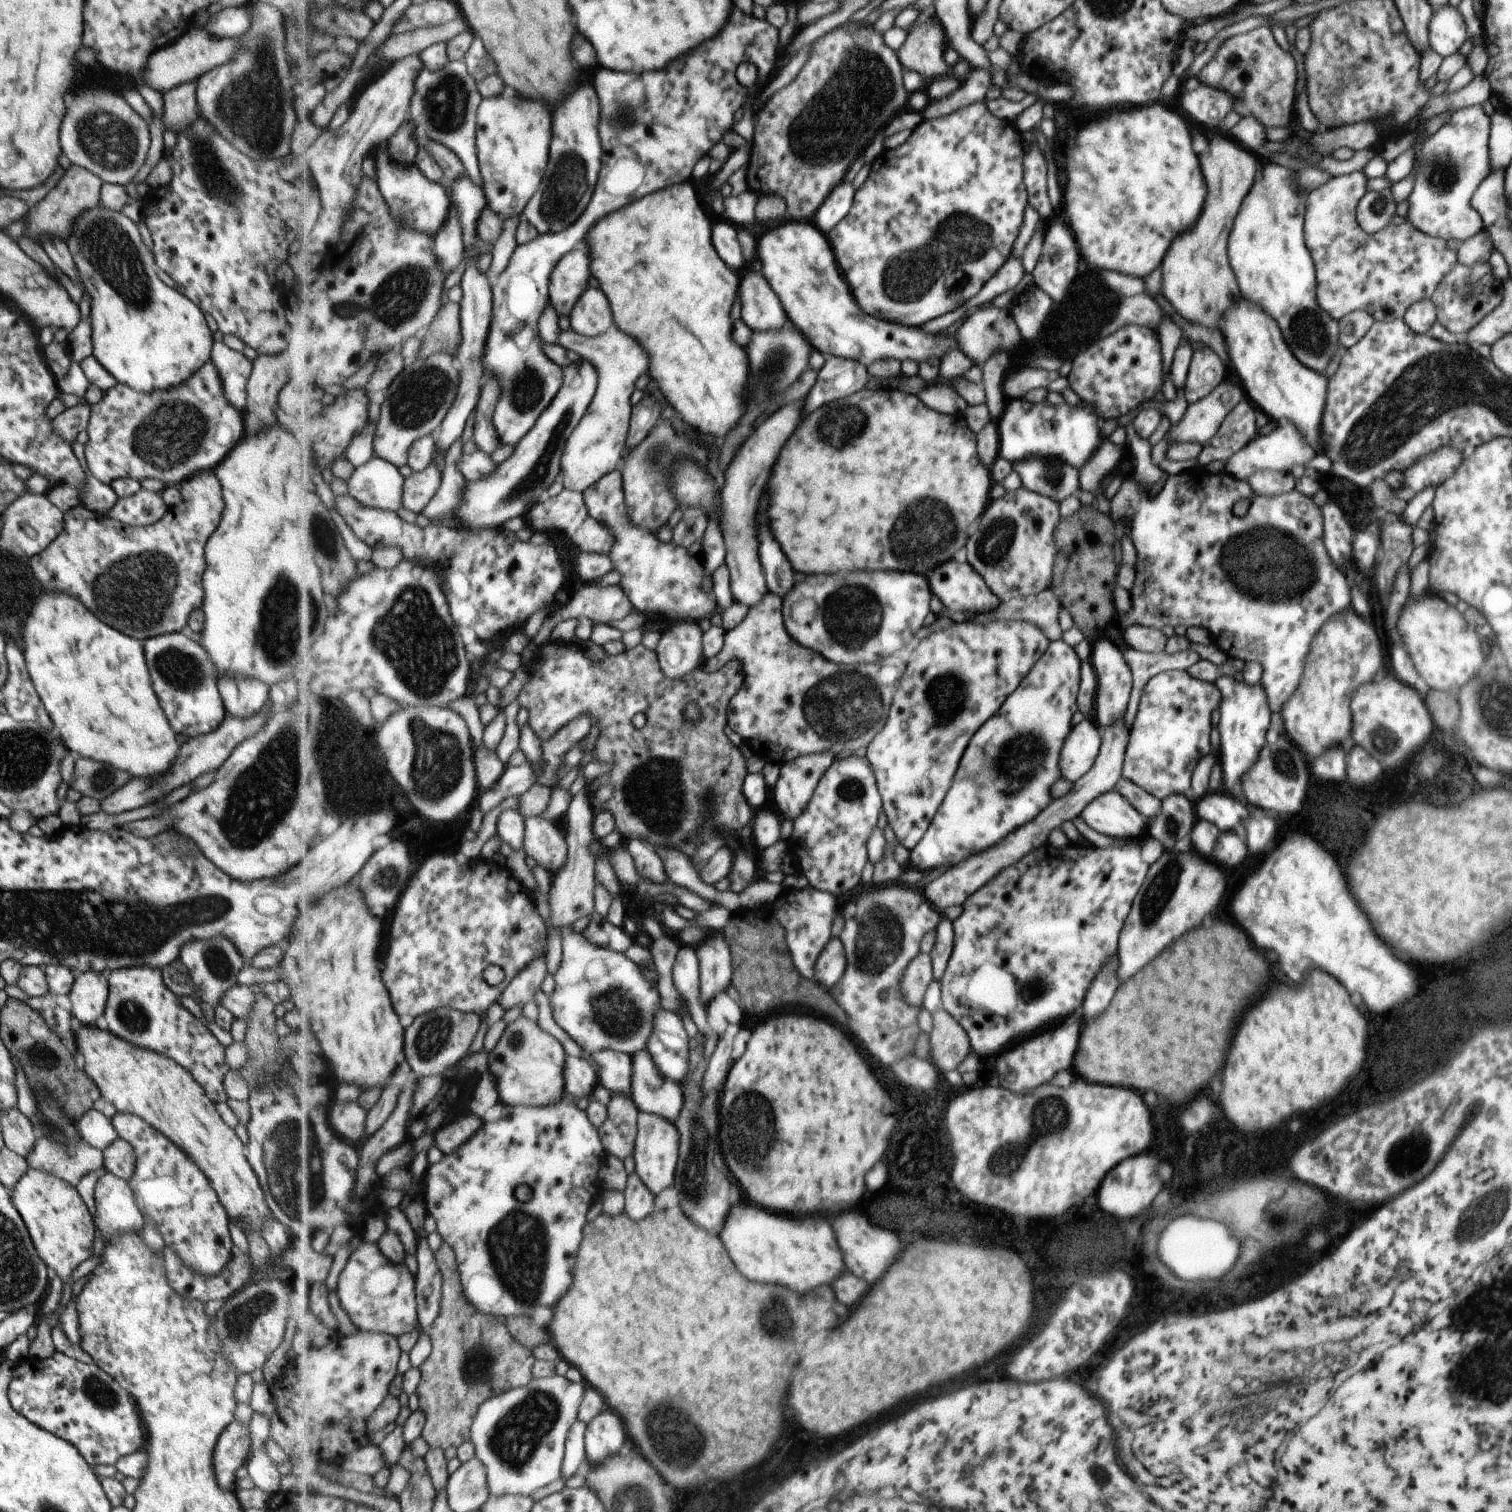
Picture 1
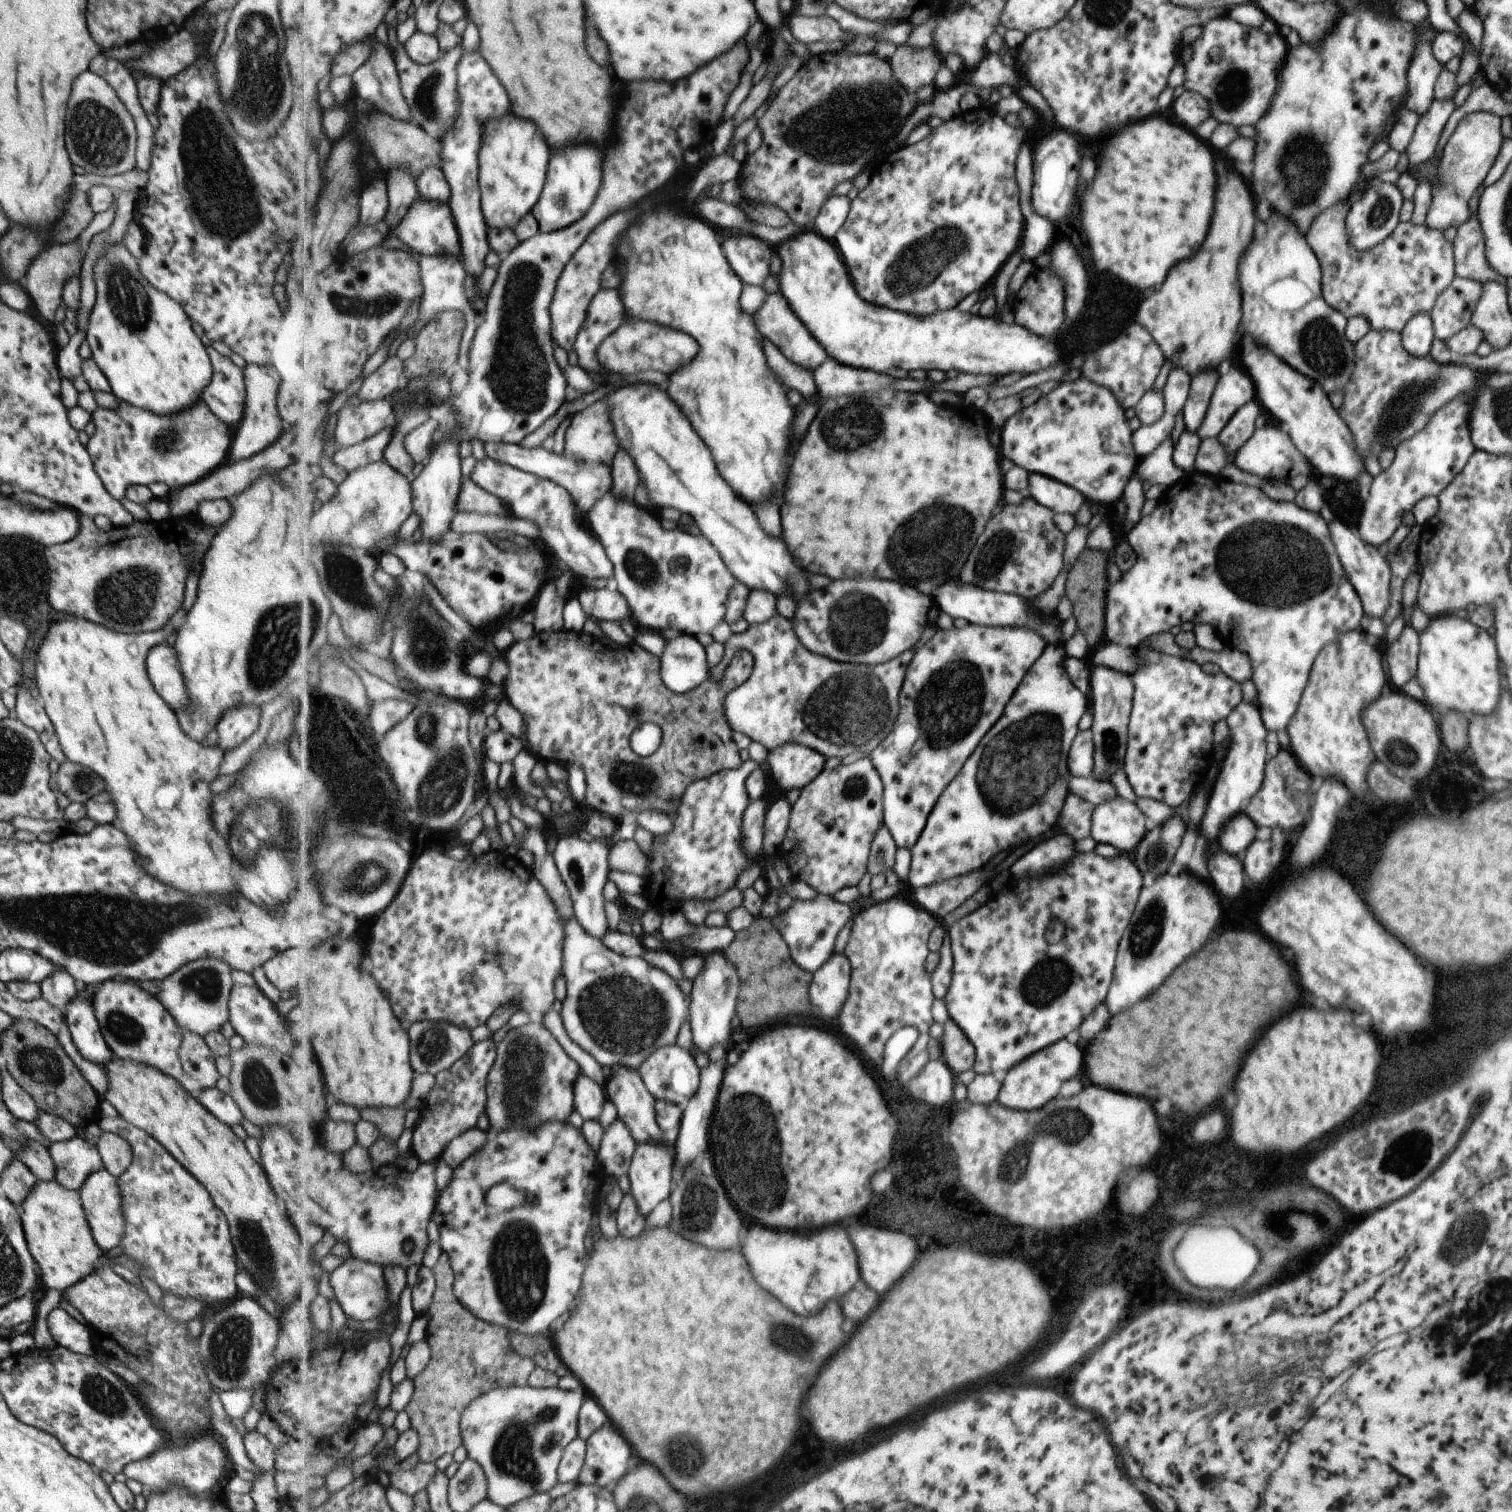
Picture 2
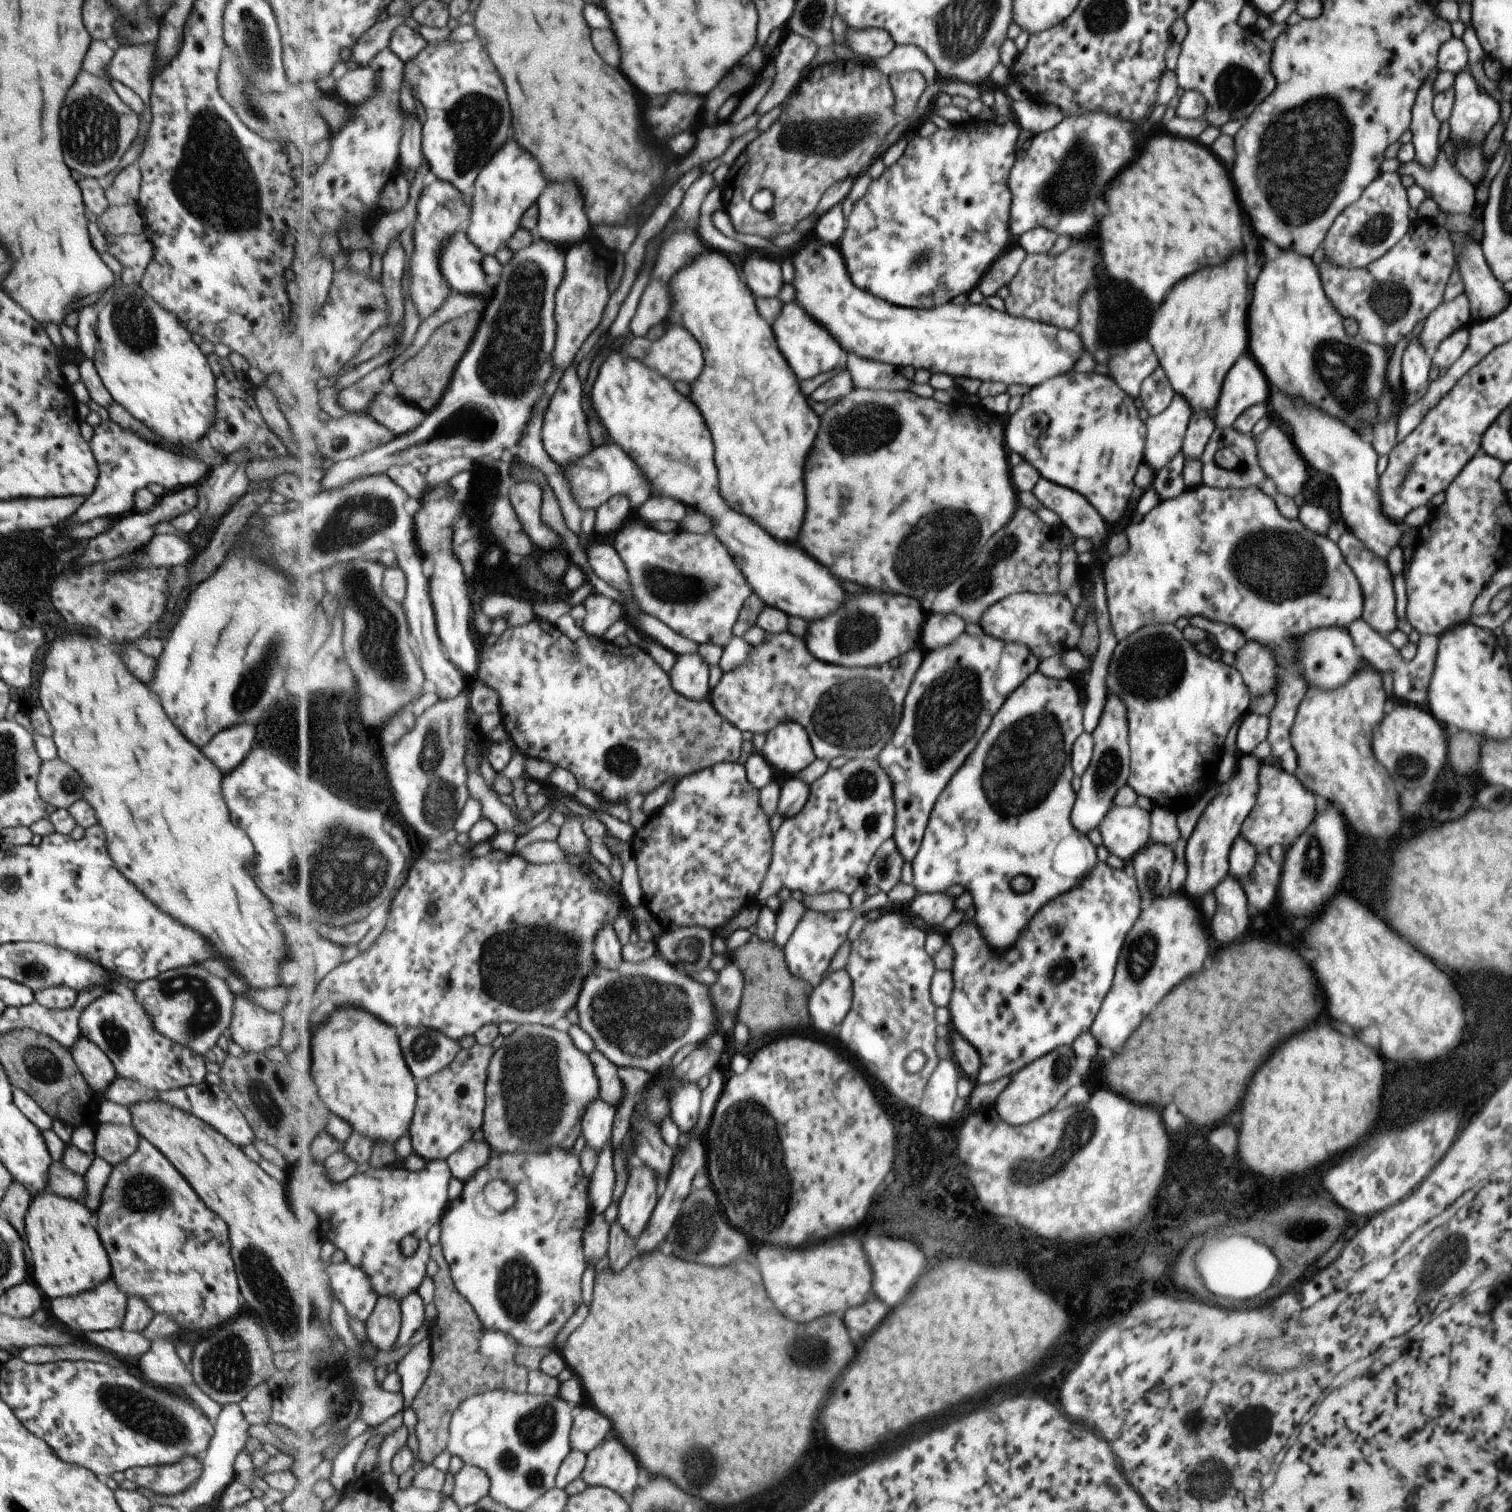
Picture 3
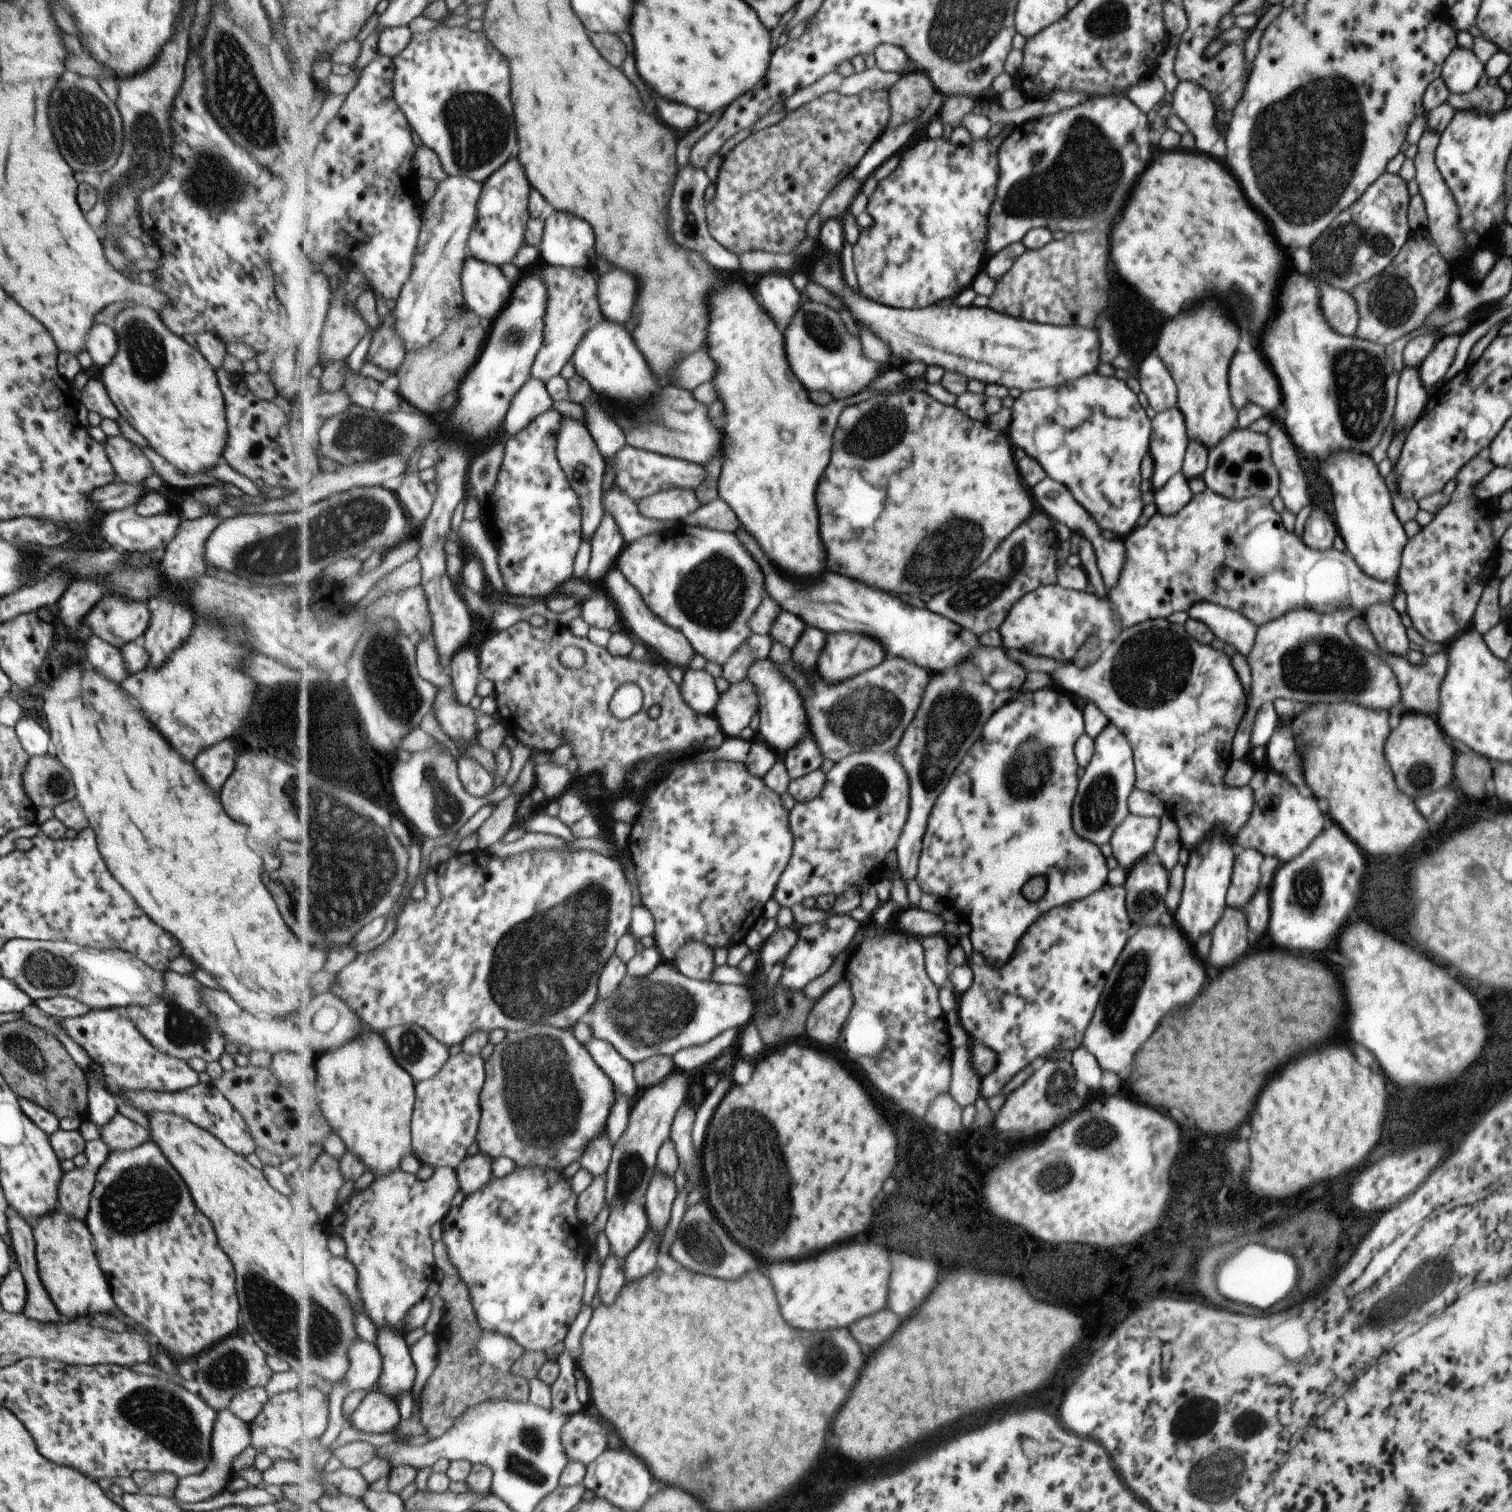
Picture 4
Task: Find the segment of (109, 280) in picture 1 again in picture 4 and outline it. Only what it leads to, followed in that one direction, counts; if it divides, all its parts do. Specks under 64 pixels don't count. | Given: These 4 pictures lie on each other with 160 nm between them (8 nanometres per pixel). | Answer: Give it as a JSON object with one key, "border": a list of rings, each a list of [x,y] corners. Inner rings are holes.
{"border":[[[133,301],[123,307],[111,322],[117,339],[113,358],[101,369],[103,383],[119,416],[123,417],[159,456],[181,472],[205,472],[211,468],[223,450],[226,441],[224,400],[214,368],[183,337],[171,332],[160,319],[160,313],[143,302]]]}

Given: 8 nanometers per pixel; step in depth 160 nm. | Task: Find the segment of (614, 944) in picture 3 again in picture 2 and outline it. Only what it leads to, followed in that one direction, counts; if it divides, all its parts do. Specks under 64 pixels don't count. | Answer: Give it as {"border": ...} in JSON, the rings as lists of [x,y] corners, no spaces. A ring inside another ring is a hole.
{"border":[[[575,833],[559,837],[553,852],[559,872],[570,888],[578,919],[592,937],[601,940],[610,929],[606,901],[603,898],[603,890],[609,880],[609,853],[610,844],[607,839],[602,839],[602,842],[587,842]]]}

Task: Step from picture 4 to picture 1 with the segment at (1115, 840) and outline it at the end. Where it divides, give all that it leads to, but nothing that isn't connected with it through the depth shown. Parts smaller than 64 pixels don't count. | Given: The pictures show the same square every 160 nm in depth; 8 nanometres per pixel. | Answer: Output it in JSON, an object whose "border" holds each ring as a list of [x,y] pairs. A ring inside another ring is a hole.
{"border":[[[1115,788],[1105,791],[1095,798],[1092,798],[1080,811],[1078,817],[1095,832],[1107,836],[1119,836],[1130,842],[1146,829],[1147,820],[1124,798]]]}

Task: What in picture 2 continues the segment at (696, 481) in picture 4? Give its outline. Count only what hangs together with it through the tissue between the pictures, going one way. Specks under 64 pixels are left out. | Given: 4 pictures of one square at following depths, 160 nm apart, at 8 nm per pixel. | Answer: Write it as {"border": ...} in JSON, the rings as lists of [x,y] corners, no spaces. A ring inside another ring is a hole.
{"border":[[[494,442],[484,444],[484,448],[485,454],[489,458],[501,460],[501,462],[510,464],[515,468],[520,468],[525,472],[548,478],[564,486],[572,496],[577,508],[579,508],[579,512],[584,516],[588,514],[602,496],[605,496],[605,494],[612,490],[613,477],[611,465],[578,461],[577,459],[566,457],[564,454],[558,456],[541,446],[535,447],[534,449],[527,449],[521,448],[517,444]]]}

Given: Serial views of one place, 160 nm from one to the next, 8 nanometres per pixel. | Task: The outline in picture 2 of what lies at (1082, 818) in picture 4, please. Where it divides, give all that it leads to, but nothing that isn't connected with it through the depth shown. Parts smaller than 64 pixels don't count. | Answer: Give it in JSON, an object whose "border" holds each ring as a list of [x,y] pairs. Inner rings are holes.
{"border":[[[1095,665],[1090,671],[1090,703],[1093,714],[1090,726],[1093,739],[1093,770],[1091,778],[1099,781],[1110,780],[1119,763],[1123,763],[1126,751],[1128,718],[1133,710],[1134,684],[1127,673]]]}

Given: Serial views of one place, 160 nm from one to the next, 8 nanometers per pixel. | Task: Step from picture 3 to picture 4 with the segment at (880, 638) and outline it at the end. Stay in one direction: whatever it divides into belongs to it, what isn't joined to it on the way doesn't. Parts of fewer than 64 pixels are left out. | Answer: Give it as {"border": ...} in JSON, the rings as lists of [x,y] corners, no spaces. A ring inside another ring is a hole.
{"border":[[[841,632],[827,636],[827,648],[818,658],[818,672],[826,681],[841,682],[855,674],[875,668],[887,652],[879,640],[859,634]]]}

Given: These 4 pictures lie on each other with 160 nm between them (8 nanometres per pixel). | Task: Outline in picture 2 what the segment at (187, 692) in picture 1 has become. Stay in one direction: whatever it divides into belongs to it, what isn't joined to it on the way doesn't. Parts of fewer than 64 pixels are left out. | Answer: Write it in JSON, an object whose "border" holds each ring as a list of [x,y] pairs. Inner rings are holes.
{"border":[[[166,642],[152,646],[145,657],[145,668],[151,686],[175,712],[187,706],[187,692],[177,662],[174,646],[169,646]]]}

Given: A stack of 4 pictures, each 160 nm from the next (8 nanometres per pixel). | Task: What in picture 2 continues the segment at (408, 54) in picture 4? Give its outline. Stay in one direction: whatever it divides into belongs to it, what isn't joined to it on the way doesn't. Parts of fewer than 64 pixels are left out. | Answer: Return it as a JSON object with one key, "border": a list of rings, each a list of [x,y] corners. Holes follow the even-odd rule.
{"border":[[[465,51],[462,56],[461,62],[458,66],[458,93],[462,100],[460,106],[460,112],[458,113],[458,121],[451,130],[451,132],[444,133],[442,138],[439,139],[442,144],[442,166],[446,179],[448,180],[452,197],[450,198],[450,207],[454,212],[455,220],[458,223],[459,234],[462,239],[462,263],[466,268],[468,274],[475,278],[477,282],[478,278],[483,274],[485,270],[485,258],[487,254],[491,252],[490,240],[488,239],[489,226],[486,221],[486,216],[482,207],[482,188],[480,185],[480,160],[479,153],[482,147],[482,134],[484,131],[484,124],[487,119],[491,117],[502,117],[503,114],[509,112],[511,108],[511,100],[509,100],[509,94],[507,90],[501,86],[499,78],[493,74],[491,66],[485,62],[485,58],[481,54],[473,54],[471,51]]]}

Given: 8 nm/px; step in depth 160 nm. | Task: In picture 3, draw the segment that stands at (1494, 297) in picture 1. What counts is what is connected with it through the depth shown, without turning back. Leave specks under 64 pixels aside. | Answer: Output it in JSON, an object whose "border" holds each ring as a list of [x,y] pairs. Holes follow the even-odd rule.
{"border":[[[1459,294],[1450,302],[1443,302],[1428,315],[1418,335],[1419,344],[1431,357],[1438,345],[1447,336],[1468,327],[1470,323],[1470,306],[1465,294]]]}

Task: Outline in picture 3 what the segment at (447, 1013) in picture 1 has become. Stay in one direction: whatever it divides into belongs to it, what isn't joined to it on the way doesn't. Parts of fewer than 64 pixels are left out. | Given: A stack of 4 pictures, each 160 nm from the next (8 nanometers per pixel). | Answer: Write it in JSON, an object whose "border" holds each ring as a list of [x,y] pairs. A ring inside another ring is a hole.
{"border":[[[409,1027],[399,1032],[399,1042],[401,1040],[403,1052],[407,1052],[407,1065],[414,1073],[416,1082],[445,1069],[462,1050],[458,1040],[425,1027]]]}

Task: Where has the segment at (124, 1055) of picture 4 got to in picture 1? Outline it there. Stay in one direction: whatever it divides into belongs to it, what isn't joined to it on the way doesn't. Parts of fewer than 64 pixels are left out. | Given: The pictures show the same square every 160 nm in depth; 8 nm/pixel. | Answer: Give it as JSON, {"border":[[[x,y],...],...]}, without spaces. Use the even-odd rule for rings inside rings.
{"border":[[[147,965],[123,967],[109,971],[106,1003],[101,1016],[101,1025],[115,1036],[136,1044],[141,1048],[164,1054],[172,1058],[180,1067],[185,1068],[203,1089],[205,1096],[213,1103],[226,1102],[228,1099],[221,1085],[223,1075],[229,1069],[223,1059],[224,1047],[201,1022],[189,1013],[162,981],[158,968]]]}

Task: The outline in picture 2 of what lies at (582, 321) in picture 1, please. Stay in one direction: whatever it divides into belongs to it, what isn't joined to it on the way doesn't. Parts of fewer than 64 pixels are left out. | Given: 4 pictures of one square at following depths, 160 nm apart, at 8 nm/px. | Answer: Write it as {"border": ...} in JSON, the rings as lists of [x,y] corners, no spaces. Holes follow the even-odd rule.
{"border":[[[599,290],[587,312],[587,322],[579,330],[573,349],[579,356],[578,367],[588,372],[601,372],[597,360],[599,344],[613,334],[625,320],[625,306],[617,290]]]}

